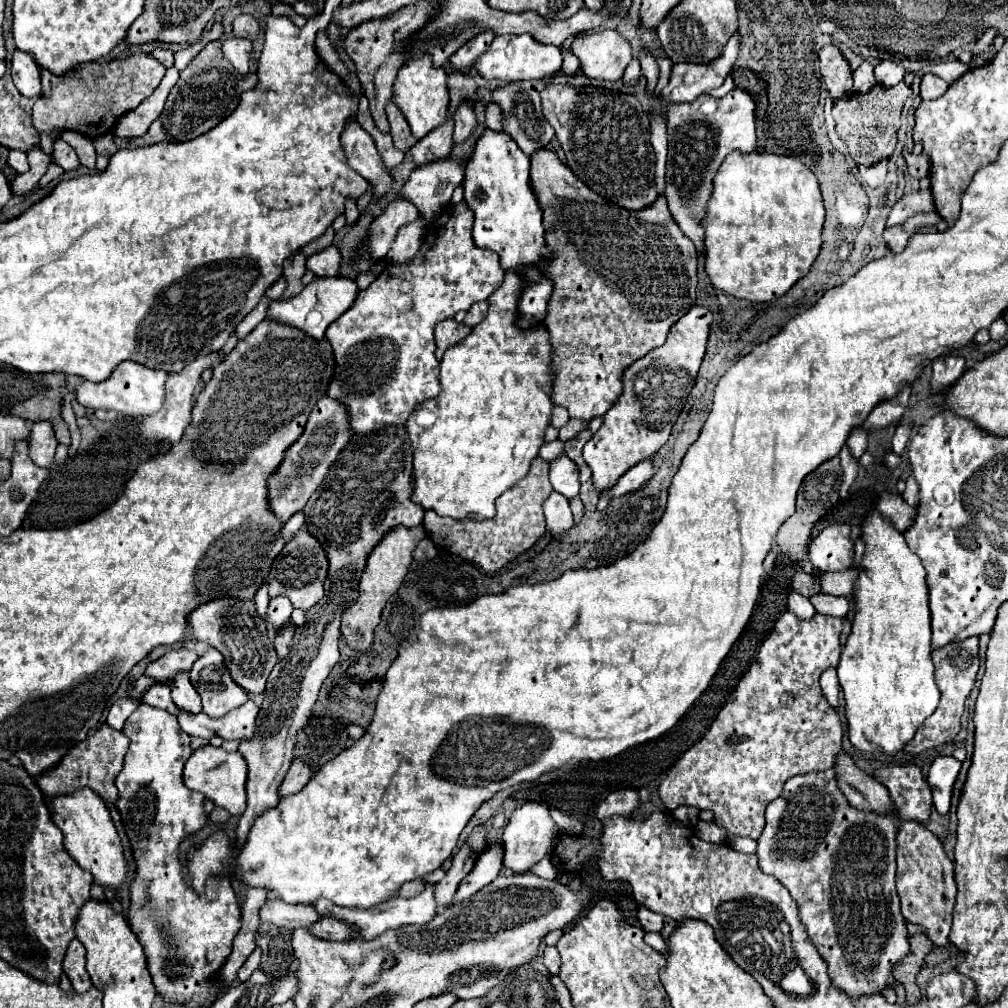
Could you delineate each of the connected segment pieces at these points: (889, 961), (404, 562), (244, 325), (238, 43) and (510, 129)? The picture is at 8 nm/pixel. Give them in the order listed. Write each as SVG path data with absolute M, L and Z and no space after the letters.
M824 770L790 778L784 784L782 796L766 808L766 828L758 838L756 854L760 858L760 870L778 878L794 896L800 922L806 926L812 944L826 960L832 984L836 984L842 992L848 992L848 996L856 996L856 1000L860 996L882 992L888 986L892 968L910 952L908 928L900 912L900 900L894 886L896 830L896 820L852 808L836 786L834 770Z
M392 528L390 532L384 534L384 538L370 550L370 554L366 556L366 566L362 572L362 580L360 580L360 596L356 600L354 606L350 606L344 616L342 616L342 636L346 638L346 642L358 650L358 652L366 652L374 640L374 628L380 622L380 614L386 606L386 600L400 588L408 566L412 562L412 550L416 548L416 544L426 536L424 528Z
M264 296L262 300L260 300L260 304L236 326L236 338L238 340L244 340L244 336L248 336L248 332L252 332L252 328L256 328L262 320L264 320L264 316L266 316L266 306L268 306L268 298Z
M228 38L222 44L222 54L228 58L228 62L240 72L248 74L248 62L250 62L250 52L252 52L252 42L246 38Z
M508 82L504 86L498 86L492 90L492 100L494 104L500 106L502 110L502 126L504 132L510 134L518 148L524 154L532 154L538 148L544 148L552 136L554 136L554 128L546 122L546 118L542 116L542 108L540 108L540 90L546 86L546 82Z

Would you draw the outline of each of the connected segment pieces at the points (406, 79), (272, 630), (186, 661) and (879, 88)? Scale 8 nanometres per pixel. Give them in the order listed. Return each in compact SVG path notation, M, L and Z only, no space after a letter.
M422 56L418 60L410 60L398 70L398 78L394 82L394 94L392 102L400 108L404 118L408 120L412 134L420 140L434 128L442 126L444 120L448 120L448 108L450 108L450 92L446 84L448 76L444 68L434 68L432 60L428 56Z
M272 598L270 600L270 606L268 606L268 612L266 612L266 626L268 630L268 636L271 643L274 643L276 637L276 628L284 626L292 614L294 606L288 598Z
M168 652L162 658L150 662L146 666L146 672L144 674L146 676L152 676L152 678L156 678L160 682L166 682L166 680L174 678L178 672L190 670L196 658L198 656L194 652Z
M900 82L892 88L876 84L866 94L850 94L848 98L840 98L834 102L832 116L836 120L836 132L842 142L848 146L848 152L856 164L872 166L888 156L892 156L896 148L896 132L900 128L900 112L904 102L912 96L912 88L906 82Z

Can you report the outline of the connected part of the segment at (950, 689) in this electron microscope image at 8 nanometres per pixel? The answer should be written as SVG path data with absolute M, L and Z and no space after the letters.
M966 638L962 642L952 642L944 648L938 648L932 652L932 662L934 662L934 680L940 688L940 704L936 708L936 712L920 726L920 730L916 732L914 740L906 746L906 752L924 752L930 748L936 748L940 744L952 742L956 738L956 734L960 732L960 716L964 712L964 702L970 696L974 682L976 682L976 674L978 674L978 638Z

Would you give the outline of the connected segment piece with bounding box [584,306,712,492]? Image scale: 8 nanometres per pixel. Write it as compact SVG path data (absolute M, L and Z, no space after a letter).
M692 306L688 314L672 326L660 348L654 348L622 372L624 390L620 398L604 414L600 430L584 446L584 460L592 470L592 482L598 492L612 486L628 468L640 460L648 460L666 444L686 396L694 386L704 358L710 322L712 314L708 308Z

